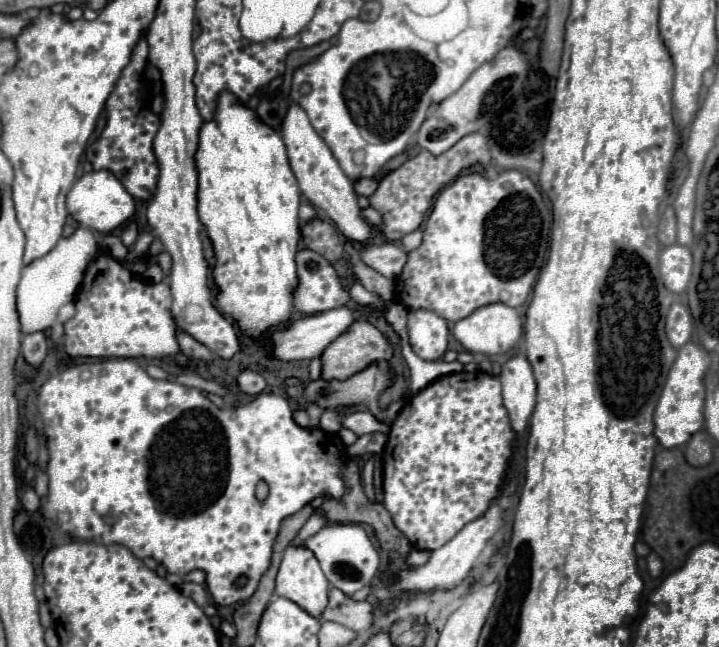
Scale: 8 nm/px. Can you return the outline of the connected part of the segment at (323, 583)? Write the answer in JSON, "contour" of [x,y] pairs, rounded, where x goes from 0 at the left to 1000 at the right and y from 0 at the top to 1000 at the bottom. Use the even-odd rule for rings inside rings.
{"contour":[[[403,839],[401,849],[395,852],[395,861],[392,861],[392,870],[389,870],[381,917],[414,932],[431,951],[445,954],[445,947],[448,947],[448,941],[453,938],[453,929],[456,929],[456,910],[459,910],[459,904],[456,904],[448,879],[445,879],[445,870],[437,861],[437,855],[428,845],[423,845],[423,839]]]}

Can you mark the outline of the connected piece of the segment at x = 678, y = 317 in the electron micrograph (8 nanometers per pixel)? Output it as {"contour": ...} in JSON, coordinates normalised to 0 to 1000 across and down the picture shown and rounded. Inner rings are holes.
{"contour":[[[937,468],[932,474],[929,493],[926,493],[926,518],[937,539],[946,539],[951,530],[957,530],[962,518],[962,490],[954,471]]]}

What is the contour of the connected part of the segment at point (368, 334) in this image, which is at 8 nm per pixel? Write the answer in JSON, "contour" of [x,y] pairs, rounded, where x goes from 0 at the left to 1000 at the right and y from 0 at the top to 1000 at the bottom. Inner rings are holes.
{"contour":[[[495,493],[473,521],[467,521],[448,546],[448,583],[451,586],[481,586],[498,573],[503,573],[515,561],[537,558],[545,552],[545,536],[537,521],[515,499]]]}

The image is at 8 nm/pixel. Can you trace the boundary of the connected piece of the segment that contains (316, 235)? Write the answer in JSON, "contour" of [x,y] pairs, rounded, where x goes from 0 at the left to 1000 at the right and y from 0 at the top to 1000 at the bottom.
{"contour":[[[431,338],[420,351],[420,369],[428,385],[448,391],[448,397],[453,397],[456,403],[470,403],[476,397],[478,369],[467,357],[467,351],[453,338]]]}

